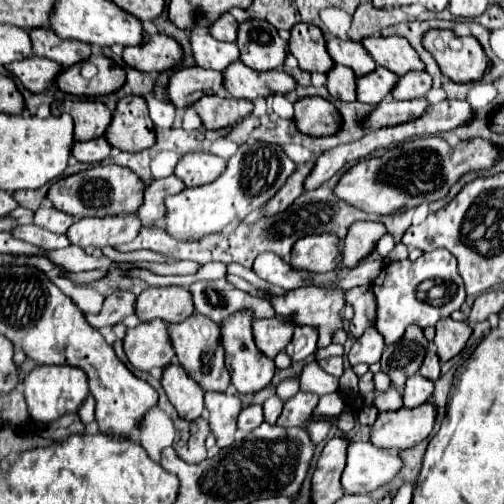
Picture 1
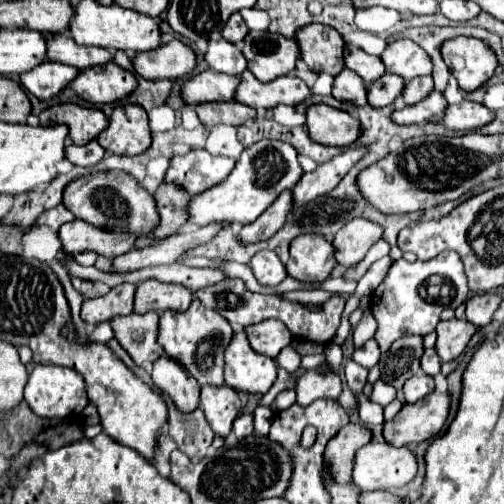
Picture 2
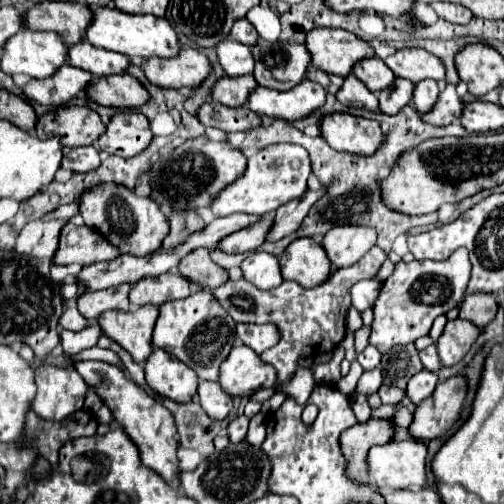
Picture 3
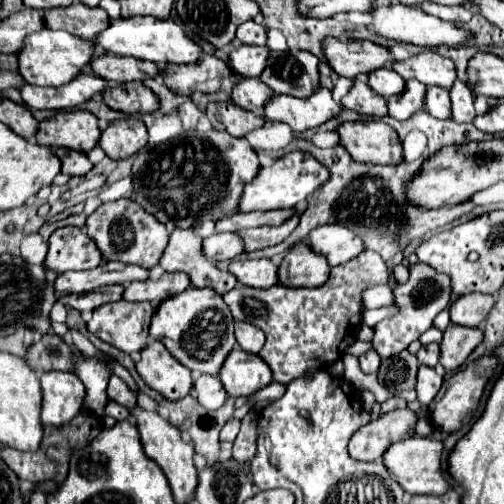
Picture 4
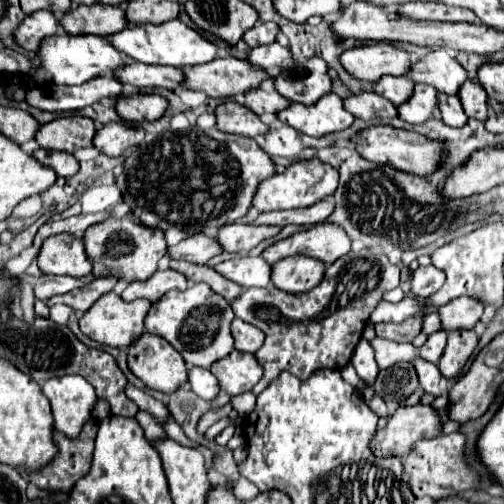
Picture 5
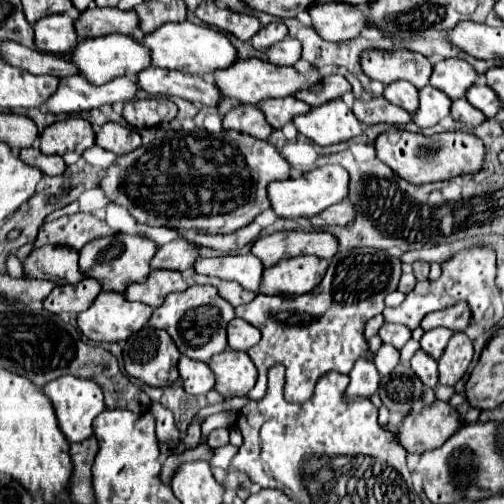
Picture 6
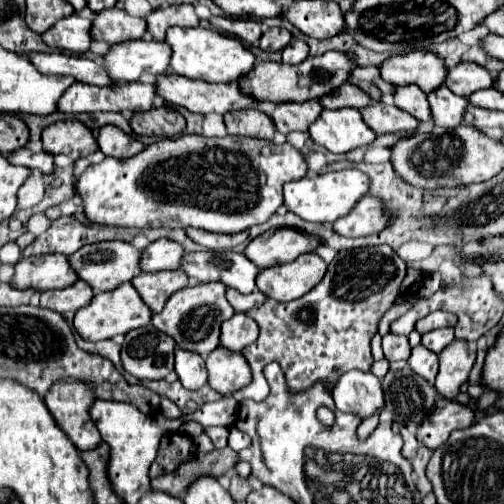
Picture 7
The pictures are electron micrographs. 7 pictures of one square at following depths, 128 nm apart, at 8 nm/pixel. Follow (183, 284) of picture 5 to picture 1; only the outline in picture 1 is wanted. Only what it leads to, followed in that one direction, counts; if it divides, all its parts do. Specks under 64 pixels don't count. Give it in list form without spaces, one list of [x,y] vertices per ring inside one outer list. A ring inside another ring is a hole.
[[[152,286],[136,298],[136,316],[142,322],[152,318],[160,318],[164,322],[182,322],[192,312],[192,294],[182,286]]]

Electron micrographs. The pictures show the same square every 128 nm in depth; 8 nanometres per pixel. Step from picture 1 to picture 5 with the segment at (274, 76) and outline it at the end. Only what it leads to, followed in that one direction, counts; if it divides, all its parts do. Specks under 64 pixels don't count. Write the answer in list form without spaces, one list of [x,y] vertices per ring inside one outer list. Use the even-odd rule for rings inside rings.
[[[338,94],[322,96],[316,104],[304,106],[304,104],[290,104],[284,112],[278,112],[278,118],[296,128],[300,134],[306,136],[326,136],[334,132],[342,132],[352,126],[354,116],[346,112],[344,100]]]

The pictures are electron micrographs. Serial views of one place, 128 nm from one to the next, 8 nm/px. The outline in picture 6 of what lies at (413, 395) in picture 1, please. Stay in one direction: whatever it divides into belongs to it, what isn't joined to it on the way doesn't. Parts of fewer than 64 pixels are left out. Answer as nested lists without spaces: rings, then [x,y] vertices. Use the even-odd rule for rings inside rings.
[[[422,348],[412,356],[410,360],[412,370],[416,372],[416,376],[430,388],[436,388],[438,384],[438,364],[432,356],[428,356]]]

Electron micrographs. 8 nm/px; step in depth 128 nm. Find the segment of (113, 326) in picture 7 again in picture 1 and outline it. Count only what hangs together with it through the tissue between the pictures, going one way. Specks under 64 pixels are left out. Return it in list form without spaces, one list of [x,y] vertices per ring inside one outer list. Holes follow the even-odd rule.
[[[150,320],[134,328],[126,328],[124,352],[130,364],[138,370],[152,370],[154,366],[164,368],[174,356],[166,324],[162,320]]]

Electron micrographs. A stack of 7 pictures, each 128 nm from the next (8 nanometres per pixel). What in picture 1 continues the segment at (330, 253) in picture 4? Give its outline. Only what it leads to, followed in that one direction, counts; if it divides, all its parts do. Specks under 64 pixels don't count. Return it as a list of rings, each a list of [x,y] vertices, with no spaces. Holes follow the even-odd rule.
[[[354,222],[348,228],[342,248],[342,264],[346,268],[354,268],[362,262],[376,246],[376,242],[386,234],[386,226],[382,222]]]

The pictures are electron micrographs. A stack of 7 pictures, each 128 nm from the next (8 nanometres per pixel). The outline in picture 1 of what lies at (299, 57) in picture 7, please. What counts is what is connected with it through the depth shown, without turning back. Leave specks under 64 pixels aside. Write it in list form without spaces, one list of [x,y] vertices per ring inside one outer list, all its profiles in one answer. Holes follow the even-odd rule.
[[[196,30],[190,36],[196,64],[208,70],[224,72],[232,62],[240,60],[240,50],[232,42],[220,42],[206,30]]]

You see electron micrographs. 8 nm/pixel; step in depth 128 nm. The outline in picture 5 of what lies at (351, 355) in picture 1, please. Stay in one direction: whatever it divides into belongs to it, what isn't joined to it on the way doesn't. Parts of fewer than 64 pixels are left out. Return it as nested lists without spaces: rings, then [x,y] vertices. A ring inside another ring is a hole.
[[[362,338],[356,346],[356,352],[352,356],[352,366],[356,368],[360,380],[364,380],[366,384],[374,384],[378,376],[378,364],[374,360],[374,348],[366,338]]]

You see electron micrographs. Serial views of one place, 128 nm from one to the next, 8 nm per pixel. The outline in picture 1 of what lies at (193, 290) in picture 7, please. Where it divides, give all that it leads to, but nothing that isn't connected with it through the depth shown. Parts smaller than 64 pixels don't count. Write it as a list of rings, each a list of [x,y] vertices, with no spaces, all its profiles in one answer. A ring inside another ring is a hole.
[[[192,314],[184,322],[166,324],[166,330],[170,336],[170,344],[176,352],[176,358],[180,366],[188,372],[188,376],[196,380],[204,390],[224,392],[230,384],[230,374],[224,366],[224,346],[220,340],[220,324],[216,324],[204,314]]]

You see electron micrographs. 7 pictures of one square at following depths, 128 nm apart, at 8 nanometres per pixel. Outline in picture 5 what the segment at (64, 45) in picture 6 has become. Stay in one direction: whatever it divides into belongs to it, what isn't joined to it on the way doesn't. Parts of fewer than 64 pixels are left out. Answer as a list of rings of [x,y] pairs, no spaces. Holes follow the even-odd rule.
[[[34,12],[24,18],[24,24],[16,30],[16,40],[24,50],[38,52],[46,36],[56,36],[62,32],[60,20],[52,12]]]

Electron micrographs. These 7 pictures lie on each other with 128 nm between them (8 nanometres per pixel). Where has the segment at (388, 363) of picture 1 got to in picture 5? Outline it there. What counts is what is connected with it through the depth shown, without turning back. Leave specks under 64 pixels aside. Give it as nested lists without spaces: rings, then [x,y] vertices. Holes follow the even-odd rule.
[[[400,362],[388,370],[380,370],[374,382],[374,390],[376,388],[380,398],[384,398],[386,402],[404,402],[418,388],[418,376],[412,362]]]

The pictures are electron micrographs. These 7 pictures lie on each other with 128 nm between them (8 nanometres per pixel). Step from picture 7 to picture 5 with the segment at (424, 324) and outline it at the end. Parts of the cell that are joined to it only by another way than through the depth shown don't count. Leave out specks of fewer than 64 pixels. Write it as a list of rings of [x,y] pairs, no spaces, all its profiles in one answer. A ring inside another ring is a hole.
[[[460,296],[456,300],[450,300],[448,304],[438,308],[438,316],[442,322],[442,328],[448,330],[462,330],[462,328],[472,328],[480,316],[482,316],[484,304],[478,300],[472,300],[468,296]]]

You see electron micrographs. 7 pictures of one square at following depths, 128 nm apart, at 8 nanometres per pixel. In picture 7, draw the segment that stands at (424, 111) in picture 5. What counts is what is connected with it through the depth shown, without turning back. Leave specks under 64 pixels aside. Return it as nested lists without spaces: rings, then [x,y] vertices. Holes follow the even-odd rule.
[[[440,86],[438,90],[430,92],[428,100],[430,100],[434,122],[440,124],[442,128],[456,128],[462,122],[468,108],[468,100],[456,96],[446,86]]]

